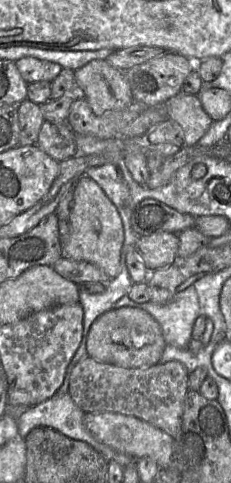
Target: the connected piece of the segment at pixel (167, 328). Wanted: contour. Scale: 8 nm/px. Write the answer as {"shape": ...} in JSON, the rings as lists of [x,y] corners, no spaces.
{"shape":[[[193,285],[177,292],[166,304],[151,301],[137,303],[124,296],[112,309],[123,306],[136,307],[149,313],[160,325],[166,344],[182,349],[188,349],[194,322],[201,315],[197,291]]]}

